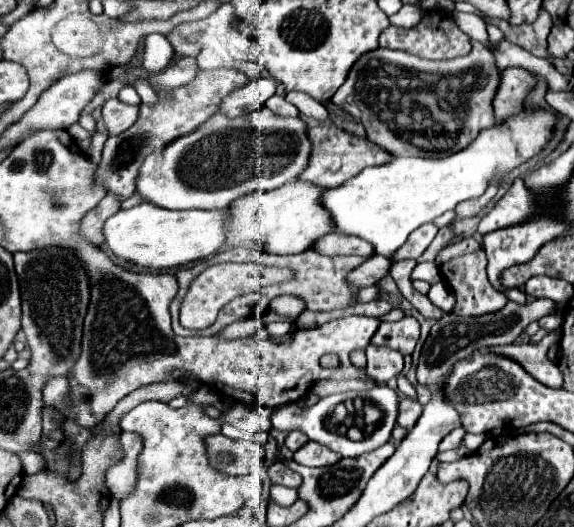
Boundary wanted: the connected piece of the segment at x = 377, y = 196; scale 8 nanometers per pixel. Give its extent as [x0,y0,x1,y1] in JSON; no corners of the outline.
[323,108,557,260]

